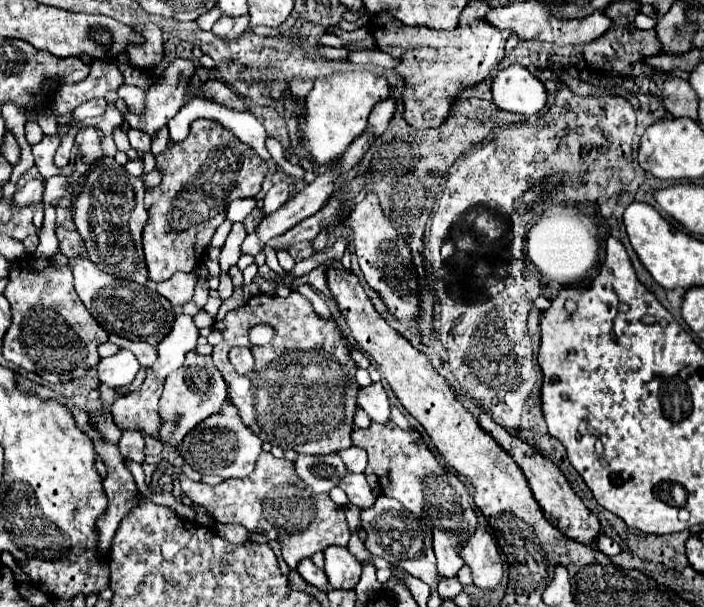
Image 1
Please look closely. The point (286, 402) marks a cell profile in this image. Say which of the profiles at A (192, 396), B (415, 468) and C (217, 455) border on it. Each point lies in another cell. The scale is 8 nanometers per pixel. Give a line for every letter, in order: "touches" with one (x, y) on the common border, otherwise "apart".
A: touches (222, 376)
B: touches (351, 436)
C: touches (244, 423)

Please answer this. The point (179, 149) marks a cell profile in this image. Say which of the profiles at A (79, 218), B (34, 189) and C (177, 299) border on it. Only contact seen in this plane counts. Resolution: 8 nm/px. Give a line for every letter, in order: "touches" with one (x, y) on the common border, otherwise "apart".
A: touches (141, 237)
B: apart
C: touches (172, 275)

